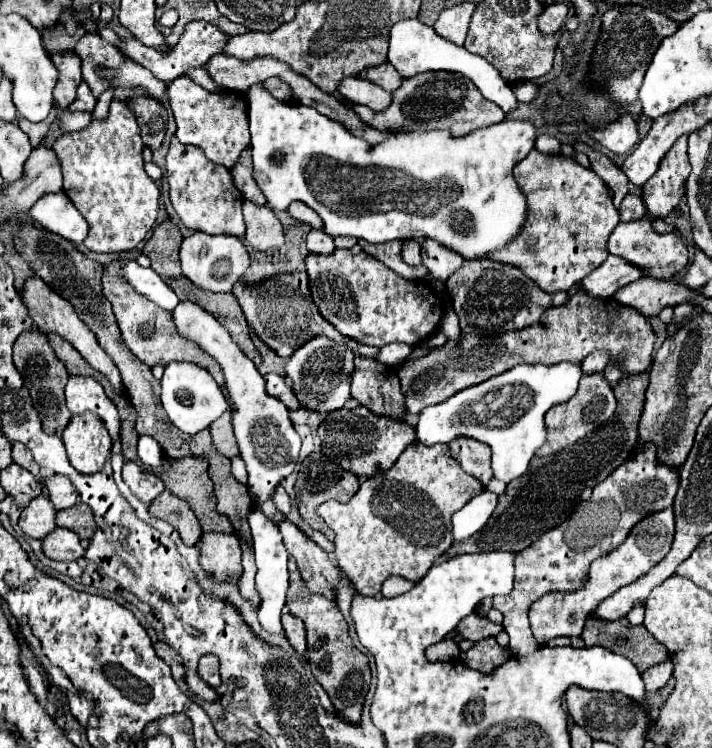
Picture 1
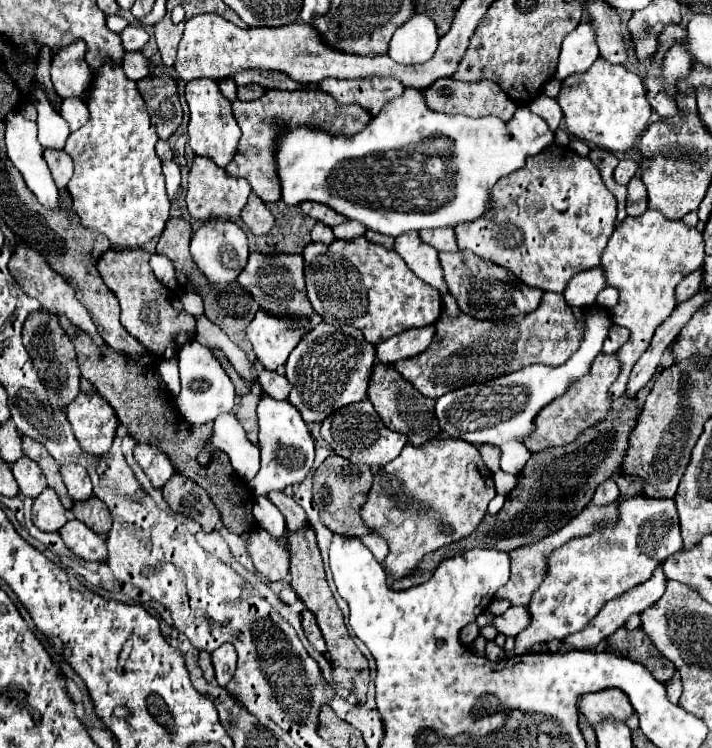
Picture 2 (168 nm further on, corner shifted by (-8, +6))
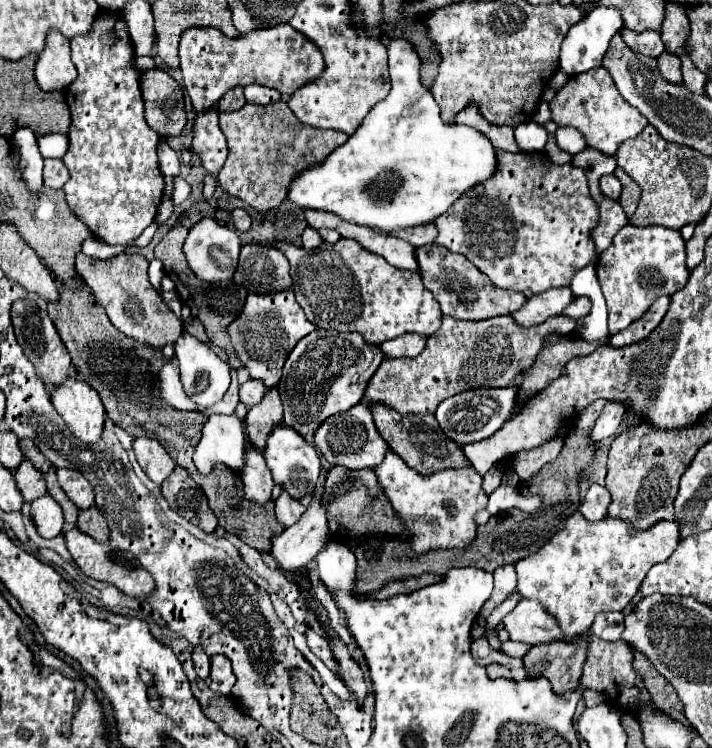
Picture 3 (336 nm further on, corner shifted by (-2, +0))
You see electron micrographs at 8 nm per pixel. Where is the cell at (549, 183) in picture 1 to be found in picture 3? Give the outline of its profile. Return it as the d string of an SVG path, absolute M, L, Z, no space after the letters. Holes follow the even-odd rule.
M497 151L497 173L491 179L487 179L485 183L469 189L445 215L437 217L435 225L439 229L439 237L435 241L437 245L441 245L441 247L445 247L445 249L449 249L453 253L465 255L479 271L483 271L493 281L493 285L497 285L501 289L521 291L521 293L527 293L527 295L537 295L537 293L543 293L543 291L553 289L553 287L567 287L569 279L573 279L573 275L577 271L581 271L581 267L593 263L593 259L597 257L595 243L593 243L593 237L591 237L593 227L597 227L597 203L593 203L593 197L589 195L589 185L587 185L585 171L581 171L581 167L573 167L571 163L555 165L555 163L551 163L547 153L507 153L507 151Z

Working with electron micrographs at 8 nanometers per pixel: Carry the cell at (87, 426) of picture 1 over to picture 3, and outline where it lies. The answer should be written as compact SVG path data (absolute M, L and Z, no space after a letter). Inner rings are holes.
M67 379L51 391L51 401L77 439L83 443L95 443L101 439L107 413L95 389L83 381Z

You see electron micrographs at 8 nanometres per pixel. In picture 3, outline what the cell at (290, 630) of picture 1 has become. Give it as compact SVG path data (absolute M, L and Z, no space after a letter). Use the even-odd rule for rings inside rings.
M311 627L307 629L305 635L307 635L307 645L309 645L309 649L311 649L331 671L337 671L337 661L333 659L333 653L331 653L325 637L323 637L321 633L317 633L315 629L311 629Z

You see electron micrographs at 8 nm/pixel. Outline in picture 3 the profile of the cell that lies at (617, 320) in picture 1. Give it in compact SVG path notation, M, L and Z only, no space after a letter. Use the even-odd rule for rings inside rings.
M509 315L485 321L441 319L441 327L427 339L427 347L413 359L383 359L371 377L365 399L385 403L399 413L433 413L437 405L457 393L481 387L507 387L517 383L521 373L533 367L533 361L553 333L571 333L575 321L565 315L549 317L541 325L521 327Z

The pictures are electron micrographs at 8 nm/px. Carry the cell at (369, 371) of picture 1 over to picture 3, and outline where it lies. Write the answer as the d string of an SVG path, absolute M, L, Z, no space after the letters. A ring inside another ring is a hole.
M385 403L369 405L369 409L371 409L379 435L389 443L391 451L401 455L401 459L415 471L429 475L431 471L467 465L467 457L463 455L461 447L457 443L453 443L445 433L441 433L441 427L439 427L435 415L431 415L431 413L429 415L401 415L399 411L385 407Z

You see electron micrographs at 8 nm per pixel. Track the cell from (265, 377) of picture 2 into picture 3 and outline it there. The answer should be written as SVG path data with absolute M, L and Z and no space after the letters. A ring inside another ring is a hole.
M249 379L249 381L243 383L241 389L239 389L239 397L241 397L241 401L243 401L247 407L257 405L257 403L263 399L265 393L267 393L267 387L265 387L261 381L257 381L257 379Z

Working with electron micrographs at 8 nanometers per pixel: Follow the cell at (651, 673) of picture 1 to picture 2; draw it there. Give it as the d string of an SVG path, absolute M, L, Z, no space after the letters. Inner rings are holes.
M675 673L675 677L671 679L671 685L665 685L667 689L667 697L671 703L677 703L679 697L681 697L681 679L679 679L679 673Z

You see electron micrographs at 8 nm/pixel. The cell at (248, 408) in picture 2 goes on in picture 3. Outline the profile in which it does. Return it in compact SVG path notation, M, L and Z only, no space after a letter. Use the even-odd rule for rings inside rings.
M271 387L265 393L265 399L259 405L253 405L247 411L247 417L243 421L245 425L245 433L247 433L247 441L253 449L263 451L265 449L265 439L269 435L269 427L277 425L283 421L283 407L281 407L281 399L275 387Z

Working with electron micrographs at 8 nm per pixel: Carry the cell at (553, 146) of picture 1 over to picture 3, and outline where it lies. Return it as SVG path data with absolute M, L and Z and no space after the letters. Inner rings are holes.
M540 102L536 112L533 114L532 121L539 125L544 125L551 120L551 111L547 102Z

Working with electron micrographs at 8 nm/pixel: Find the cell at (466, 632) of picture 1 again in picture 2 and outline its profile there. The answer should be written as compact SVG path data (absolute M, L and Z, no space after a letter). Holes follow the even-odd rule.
M517 605L517 607L509 607L503 615L495 617L493 625L507 637L515 637L519 635L523 629L527 629L531 623L531 613L525 605Z

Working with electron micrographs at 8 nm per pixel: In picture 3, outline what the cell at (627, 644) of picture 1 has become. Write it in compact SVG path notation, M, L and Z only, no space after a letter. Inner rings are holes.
M633 651L633 669L637 671L637 675L643 677L643 683L647 687L653 703L661 711L665 711L667 715L671 715L671 717L687 723L687 719L683 715L683 703L679 701L677 693L673 691L673 685L639 651Z

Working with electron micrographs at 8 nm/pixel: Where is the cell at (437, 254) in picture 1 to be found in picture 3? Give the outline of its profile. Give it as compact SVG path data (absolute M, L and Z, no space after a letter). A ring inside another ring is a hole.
M429 223L429 225L423 225L423 227L411 227L411 229L403 229L403 231L395 231L393 235L409 241L415 247L423 247L423 245L435 243L437 227L433 223Z

